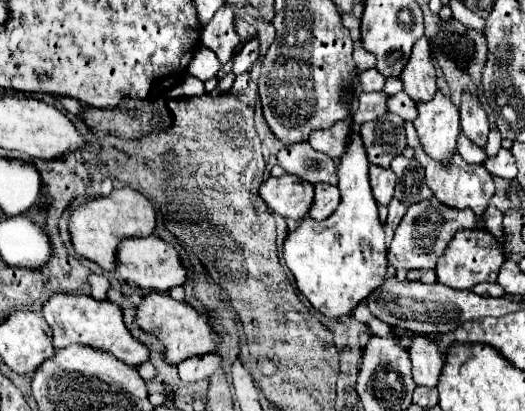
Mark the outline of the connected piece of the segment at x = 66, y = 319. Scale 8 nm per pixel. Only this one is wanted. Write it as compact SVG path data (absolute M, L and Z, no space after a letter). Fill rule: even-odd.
M56 294L44 304L42 314L44 320L54 330L54 348L66 348L68 344L86 344L92 348L108 350L118 360L128 362L130 366L140 366L150 358L150 348L132 336L132 332L124 324L122 308L110 300L96 300L92 296Z

